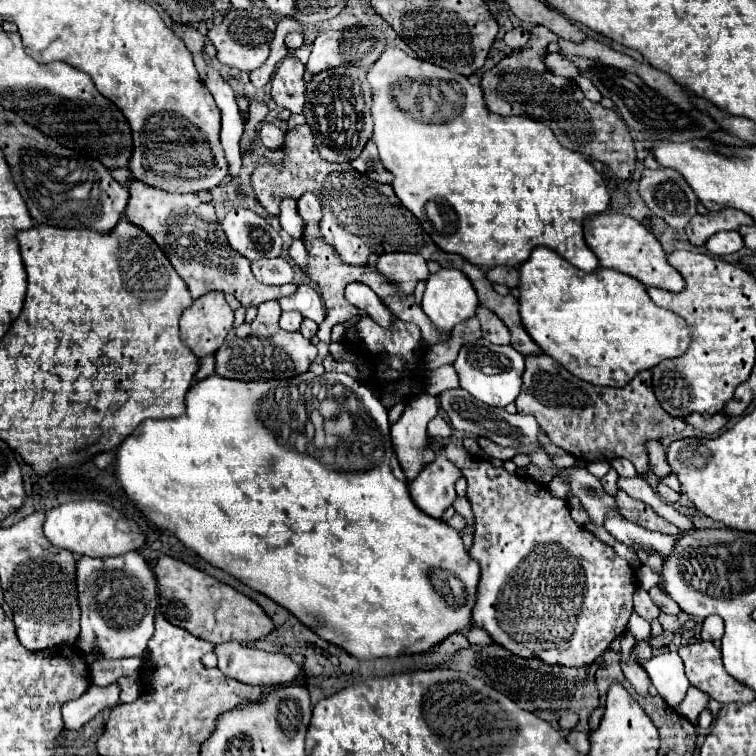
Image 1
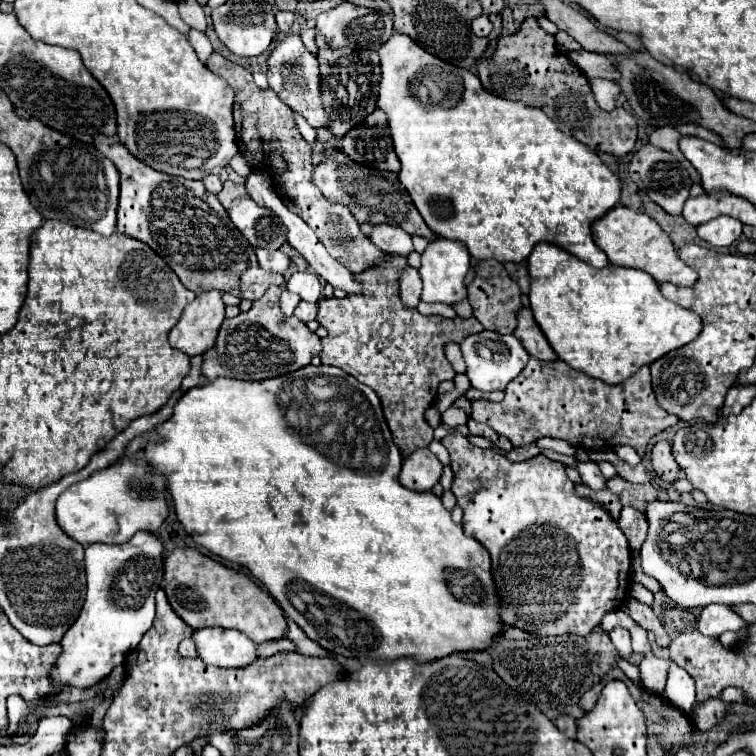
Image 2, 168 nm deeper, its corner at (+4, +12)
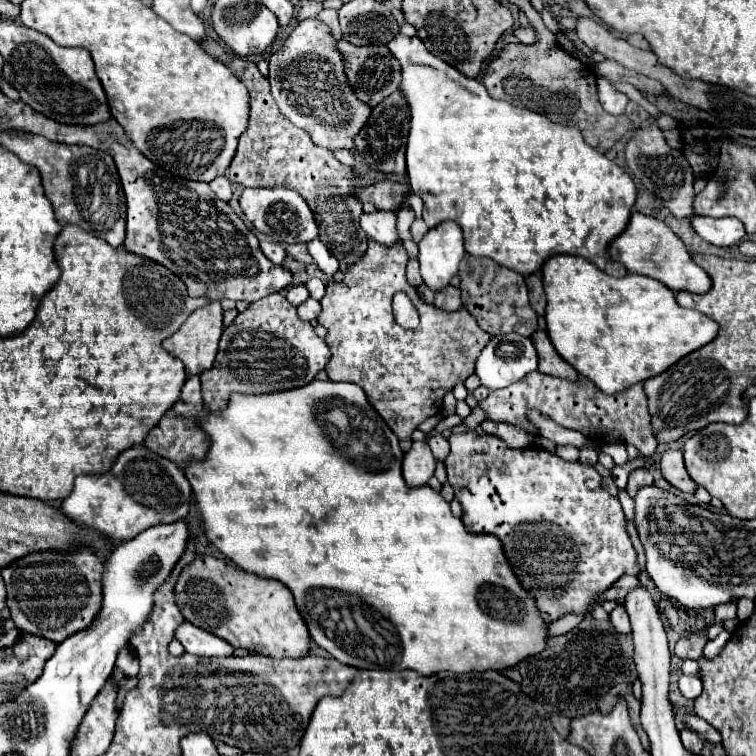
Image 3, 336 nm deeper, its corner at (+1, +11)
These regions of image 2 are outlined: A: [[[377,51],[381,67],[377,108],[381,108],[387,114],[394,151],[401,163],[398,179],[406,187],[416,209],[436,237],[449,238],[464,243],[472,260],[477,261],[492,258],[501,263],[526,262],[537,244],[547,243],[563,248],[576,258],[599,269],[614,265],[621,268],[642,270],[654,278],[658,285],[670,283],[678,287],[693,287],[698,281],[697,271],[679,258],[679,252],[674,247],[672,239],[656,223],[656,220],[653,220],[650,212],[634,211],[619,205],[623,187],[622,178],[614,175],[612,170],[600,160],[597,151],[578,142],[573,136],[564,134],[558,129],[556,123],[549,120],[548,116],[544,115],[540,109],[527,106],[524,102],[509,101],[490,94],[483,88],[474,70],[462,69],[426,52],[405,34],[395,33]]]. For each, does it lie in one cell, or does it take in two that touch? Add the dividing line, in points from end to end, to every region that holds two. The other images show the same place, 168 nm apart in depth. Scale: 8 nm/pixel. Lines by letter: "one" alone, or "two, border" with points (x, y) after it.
A: two, border (618, 205), (612, 207), (590, 229), (593, 241), (605, 254), (609, 264)

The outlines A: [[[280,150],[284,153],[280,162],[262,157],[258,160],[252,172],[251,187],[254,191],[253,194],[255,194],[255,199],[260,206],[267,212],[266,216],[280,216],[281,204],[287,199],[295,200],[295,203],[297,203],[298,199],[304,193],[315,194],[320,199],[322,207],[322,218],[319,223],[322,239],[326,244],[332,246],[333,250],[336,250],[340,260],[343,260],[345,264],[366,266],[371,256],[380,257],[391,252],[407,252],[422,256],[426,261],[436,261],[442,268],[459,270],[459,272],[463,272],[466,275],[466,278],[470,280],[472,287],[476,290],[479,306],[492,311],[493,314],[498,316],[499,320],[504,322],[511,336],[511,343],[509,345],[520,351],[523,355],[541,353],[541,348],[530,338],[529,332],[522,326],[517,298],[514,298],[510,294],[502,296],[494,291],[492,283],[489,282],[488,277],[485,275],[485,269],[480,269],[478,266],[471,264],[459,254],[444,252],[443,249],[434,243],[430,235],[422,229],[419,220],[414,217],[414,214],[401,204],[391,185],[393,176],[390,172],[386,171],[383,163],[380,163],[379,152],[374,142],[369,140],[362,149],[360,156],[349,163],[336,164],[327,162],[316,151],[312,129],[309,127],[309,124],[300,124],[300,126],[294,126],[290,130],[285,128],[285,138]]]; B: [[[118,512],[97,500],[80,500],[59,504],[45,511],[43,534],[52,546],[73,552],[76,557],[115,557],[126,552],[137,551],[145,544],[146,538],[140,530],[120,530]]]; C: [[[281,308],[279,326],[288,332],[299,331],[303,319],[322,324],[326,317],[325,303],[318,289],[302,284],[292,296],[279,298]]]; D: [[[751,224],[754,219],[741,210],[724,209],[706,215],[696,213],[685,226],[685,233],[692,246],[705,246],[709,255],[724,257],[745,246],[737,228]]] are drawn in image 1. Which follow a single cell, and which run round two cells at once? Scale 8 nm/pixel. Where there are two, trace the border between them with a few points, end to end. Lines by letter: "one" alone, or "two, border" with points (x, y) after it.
A: two, border (348, 163), (371, 179), (390, 183)
B: one
C: two, border (281, 312), (294, 310), (303, 318)
D: two, border (736, 230), (717, 231), (705, 242), (705, 245)

